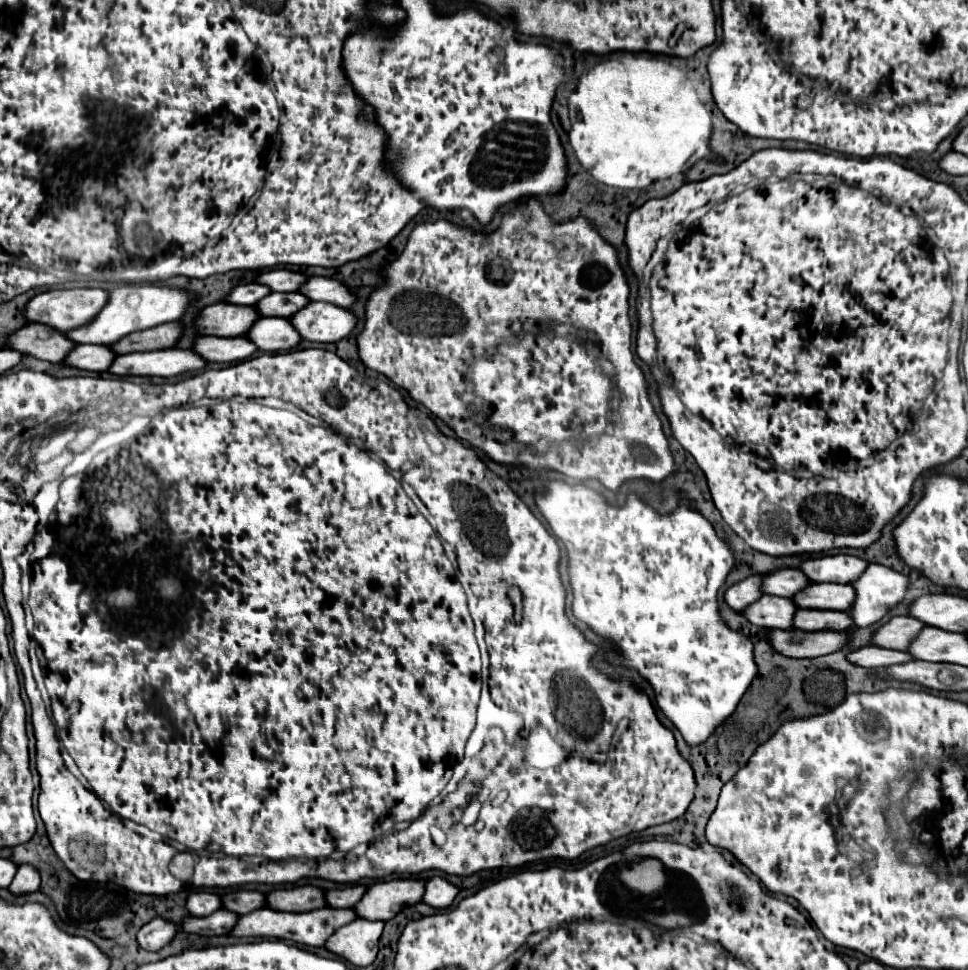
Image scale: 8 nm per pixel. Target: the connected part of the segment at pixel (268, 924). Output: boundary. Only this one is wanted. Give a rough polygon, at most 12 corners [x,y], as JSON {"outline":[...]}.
{"outline":[[268,907],[238,917],[230,935],[320,947],[352,909],[282,913]]}

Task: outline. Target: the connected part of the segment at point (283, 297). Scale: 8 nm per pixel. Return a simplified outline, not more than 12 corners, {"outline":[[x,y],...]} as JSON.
{"outline":[[270,293],[260,317],[290,317],[310,301],[300,293]]}

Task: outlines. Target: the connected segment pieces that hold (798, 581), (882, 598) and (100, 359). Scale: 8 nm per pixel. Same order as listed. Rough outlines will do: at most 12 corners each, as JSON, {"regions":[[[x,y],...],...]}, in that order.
{"regions":[[[798,569],[762,577],[764,595],[794,597],[808,579]],[[872,563],[850,585],[854,625],[880,621],[908,577]],[[74,347],[64,365],[106,371],[110,347]]]}

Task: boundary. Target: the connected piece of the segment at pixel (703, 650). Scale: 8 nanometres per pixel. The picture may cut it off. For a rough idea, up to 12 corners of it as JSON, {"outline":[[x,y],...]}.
{"outline":[[552,481],[574,615],[688,745],[758,673],[716,593],[728,543],[682,501]]}

